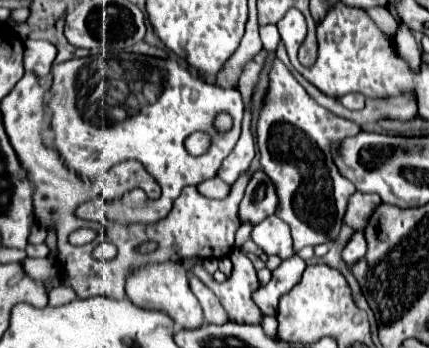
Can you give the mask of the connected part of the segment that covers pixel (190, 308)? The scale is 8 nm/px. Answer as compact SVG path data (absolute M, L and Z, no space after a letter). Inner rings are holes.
M163 262L157 266L143 266L127 278L125 288L127 288L127 298L135 306L147 308L147 310L161 310L161 312L169 314L173 318L173 322L177 324L177 328L195 330L195 328L203 326L203 322L205 322L201 306L189 288L187 270L181 266L181 262Z

